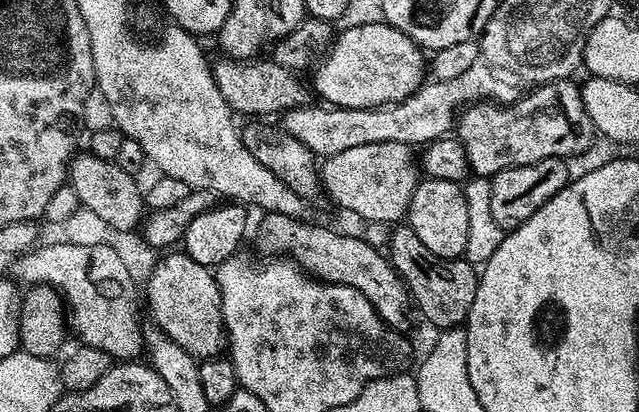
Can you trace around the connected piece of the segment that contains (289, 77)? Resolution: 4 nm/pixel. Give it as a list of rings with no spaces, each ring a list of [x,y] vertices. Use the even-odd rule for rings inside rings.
[[[221,57],[218,63],[212,64],[212,69],[215,85],[219,85],[219,92],[222,93],[225,102],[238,116],[277,114],[280,116],[291,109],[310,106],[311,91],[306,80],[304,83],[298,72],[289,71],[282,65],[273,63],[269,57],[261,57],[256,61]]]

